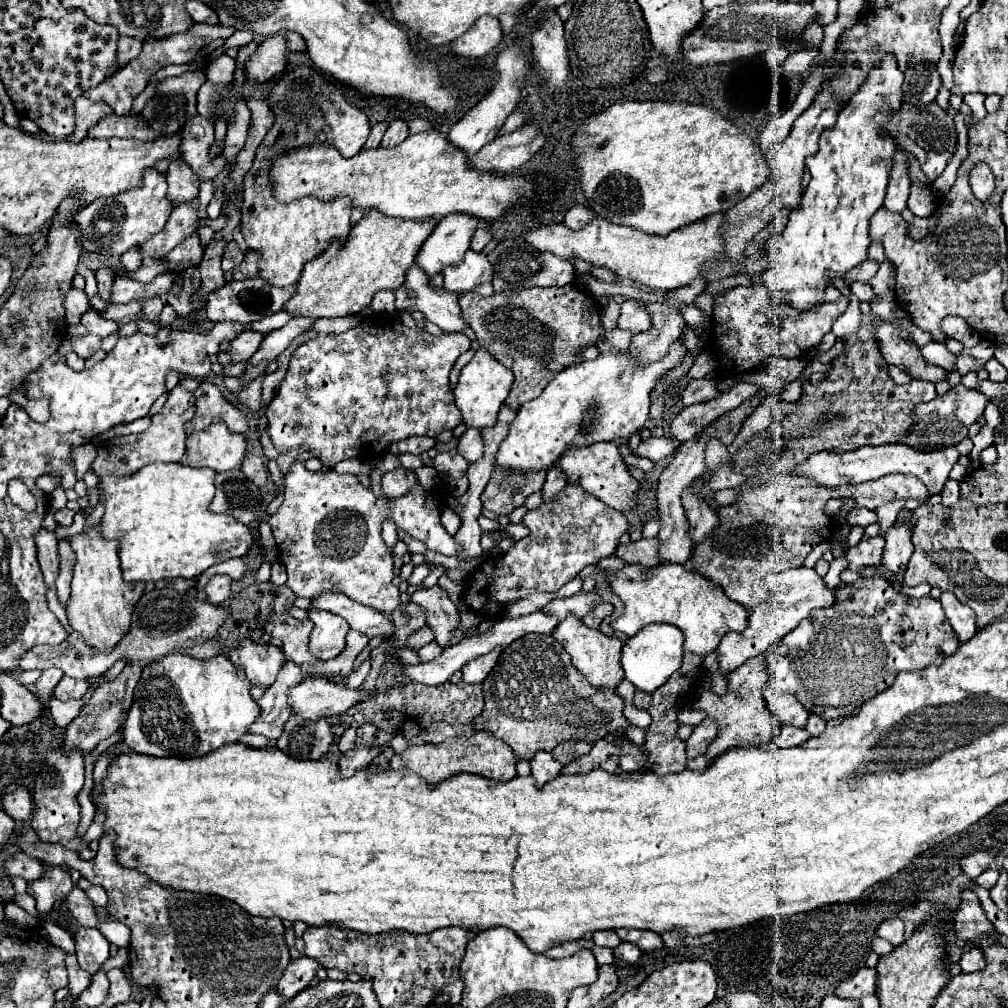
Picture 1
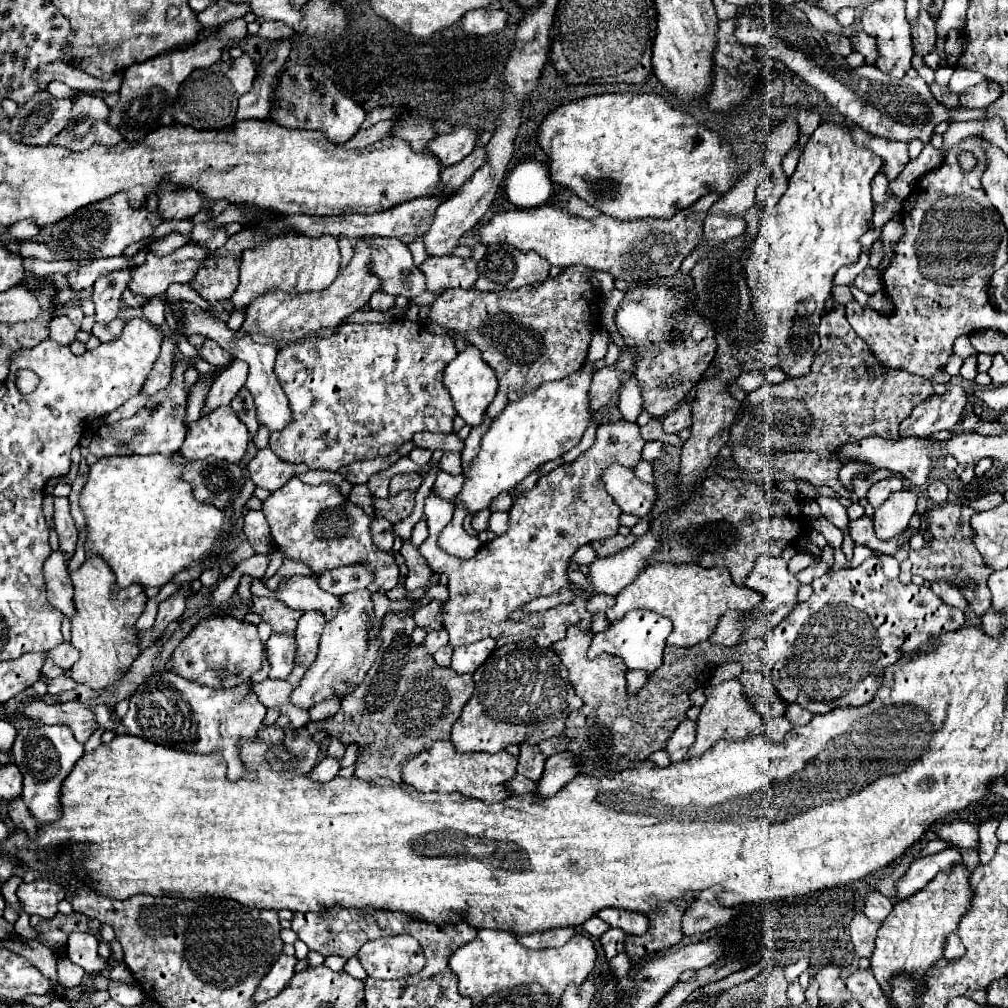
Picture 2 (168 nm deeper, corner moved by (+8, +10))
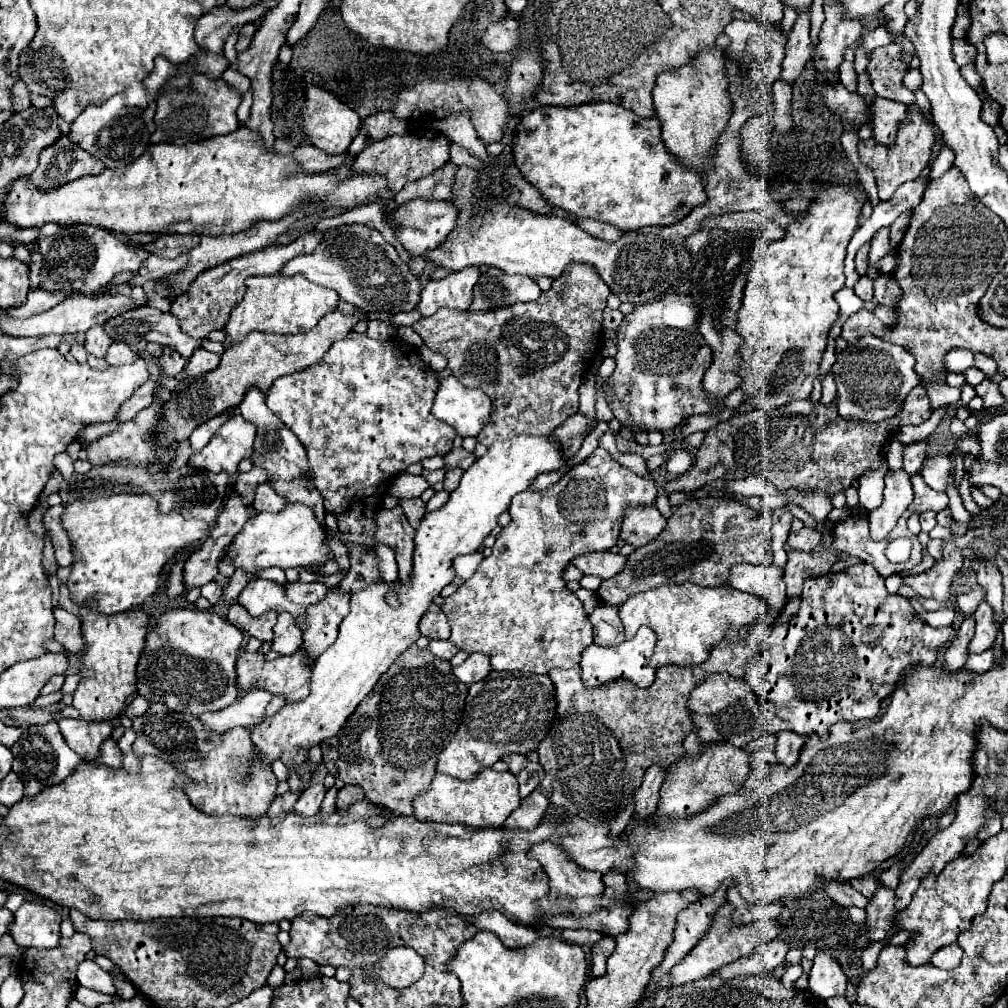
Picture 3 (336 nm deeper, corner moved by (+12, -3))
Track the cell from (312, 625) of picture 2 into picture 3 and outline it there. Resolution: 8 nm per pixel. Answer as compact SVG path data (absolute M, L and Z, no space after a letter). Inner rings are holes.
M303 650L295 652L293 656L281 656L273 662L265 660L261 652L241 652L237 658L237 688L241 692L267 690L273 696L285 696L287 704L295 704L309 694L309 676L311 668L307 666Z

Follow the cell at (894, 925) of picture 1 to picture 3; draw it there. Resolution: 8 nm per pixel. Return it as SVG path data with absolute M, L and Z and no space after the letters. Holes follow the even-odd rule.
M821 880L823 892L835 900L841 906L857 906L857 908L865 908L867 906L867 898L863 894L859 894L857 890L851 888L851 884L847 882L835 882L835 880Z

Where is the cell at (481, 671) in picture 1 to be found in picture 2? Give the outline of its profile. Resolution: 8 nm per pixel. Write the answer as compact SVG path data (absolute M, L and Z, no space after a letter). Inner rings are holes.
M491 637L471 645L457 647L451 657L451 669L455 669L457 673L473 673L489 657L493 649L495 649L495 639Z

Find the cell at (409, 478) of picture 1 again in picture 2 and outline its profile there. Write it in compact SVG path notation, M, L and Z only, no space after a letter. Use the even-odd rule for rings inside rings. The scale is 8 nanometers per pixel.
M401 473L401 475L393 475L391 477L391 483L389 483L389 493L391 495L397 495L399 491L403 489L411 489L411 491L417 491L419 485L421 485L421 475L419 473Z

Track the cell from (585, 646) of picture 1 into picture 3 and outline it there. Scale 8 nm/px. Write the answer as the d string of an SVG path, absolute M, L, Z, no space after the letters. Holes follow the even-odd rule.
M761 622L749 628L739 642L721 642L723 648L717 646L709 660L699 666L657 668L655 682L649 688L615 680L613 684L605 684L605 688L589 690L581 682L579 668L555 668L549 672L555 684L557 720L547 738L537 746L537 754L545 774L553 778L551 802L569 816L579 816L591 824L615 820L607 816L625 810L649 766L657 764L667 770L683 758L683 738L691 732L689 710L685 708L689 692L707 674L729 672L741 678L747 662L769 634L771 626Z

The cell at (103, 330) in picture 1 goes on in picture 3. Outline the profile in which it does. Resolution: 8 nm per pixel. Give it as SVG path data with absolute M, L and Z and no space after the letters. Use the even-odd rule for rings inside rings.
M113 342L109 352L107 352L107 358L105 358L111 366L121 366L121 364L131 364L133 360L137 360L137 354L125 346L125 344L117 344Z

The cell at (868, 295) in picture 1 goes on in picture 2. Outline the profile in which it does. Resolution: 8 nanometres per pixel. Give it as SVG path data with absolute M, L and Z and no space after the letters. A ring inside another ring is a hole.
M867 267L863 273L859 273L859 275L855 277L855 287L859 287L861 291L865 291L865 293L873 295L873 293L877 293L883 285L881 285L879 273L877 273L877 271L873 271L871 267Z

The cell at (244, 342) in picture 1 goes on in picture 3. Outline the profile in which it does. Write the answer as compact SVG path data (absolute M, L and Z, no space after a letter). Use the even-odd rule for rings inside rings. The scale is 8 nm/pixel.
M197 348L191 356L191 362L185 366L185 374L187 376L199 376L205 372L211 372L213 368L217 368L219 364L219 356L213 352L207 352L205 348Z

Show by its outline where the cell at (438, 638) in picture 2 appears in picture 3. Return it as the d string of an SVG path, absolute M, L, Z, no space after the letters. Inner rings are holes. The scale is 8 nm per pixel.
M431 640L429 650L431 650L435 656L443 658L443 660L451 660L451 658L459 652L459 648L457 648L453 642L449 642L449 640Z

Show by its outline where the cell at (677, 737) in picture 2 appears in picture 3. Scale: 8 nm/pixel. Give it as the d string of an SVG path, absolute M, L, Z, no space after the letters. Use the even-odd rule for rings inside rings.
M651 768L645 772L645 780L641 788L635 792L635 816L637 818L649 818L659 804L659 790L665 780L665 772L661 768Z

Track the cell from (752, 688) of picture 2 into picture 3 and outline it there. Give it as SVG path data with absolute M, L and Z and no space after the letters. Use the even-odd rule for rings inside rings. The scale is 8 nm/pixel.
M709 674L697 688L693 688L687 708L691 712L693 728L697 730L699 742L703 746L727 742L741 748L747 742L763 736L757 696L753 688L747 688L747 684L741 678L733 678L729 674Z

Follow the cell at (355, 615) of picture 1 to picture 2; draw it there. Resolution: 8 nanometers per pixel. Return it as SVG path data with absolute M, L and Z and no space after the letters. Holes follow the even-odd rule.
M291 577L275 591L277 599L287 607L301 611L321 611L325 619L333 619L341 607L341 597L319 587L317 577Z

